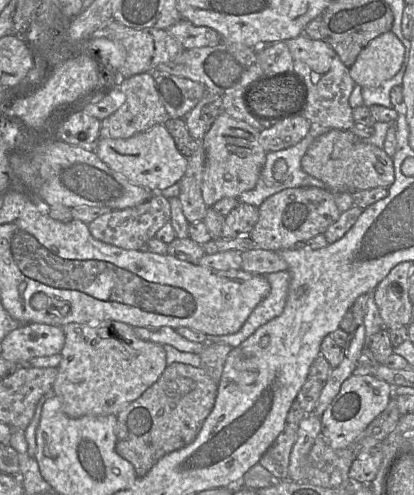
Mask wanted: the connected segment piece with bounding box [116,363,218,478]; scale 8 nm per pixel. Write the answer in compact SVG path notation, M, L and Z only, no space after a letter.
M168 365L152 386L117 414L117 454L133 465L137 477L145 476L163 456L195 440L214 407L217 391L218 383L203 368Z

